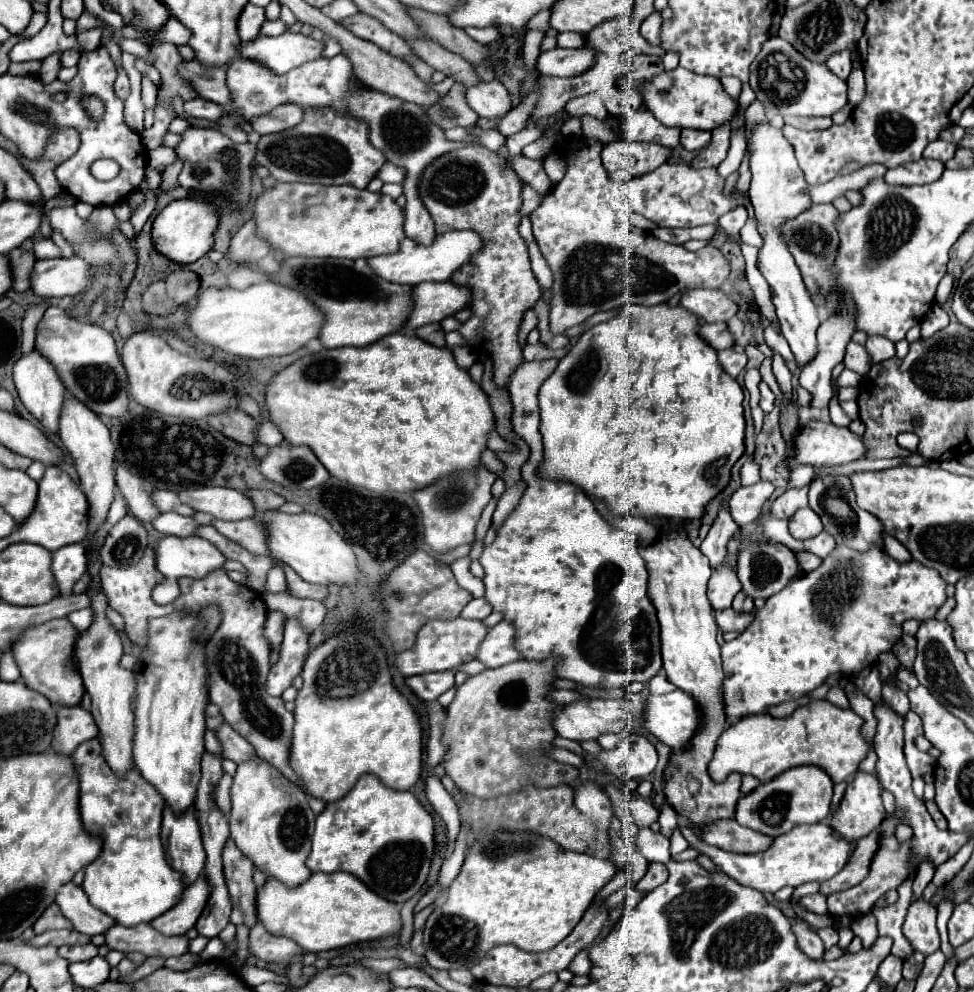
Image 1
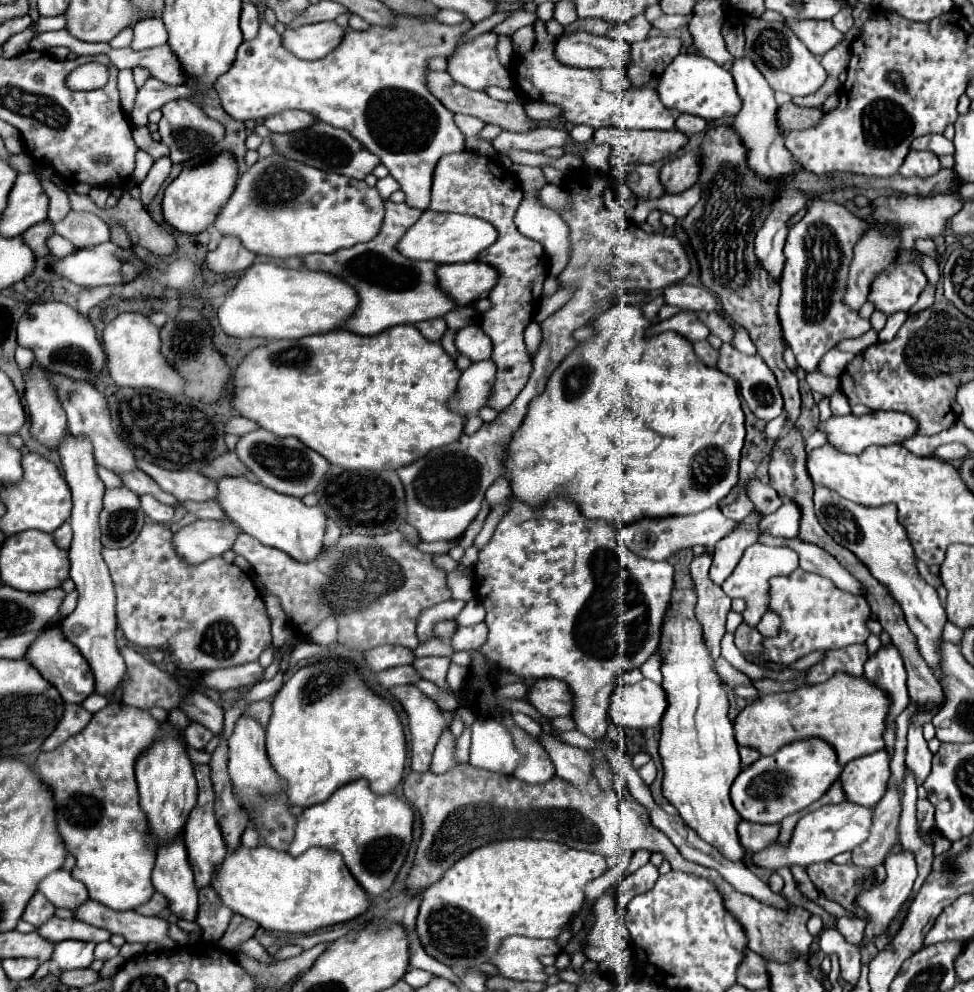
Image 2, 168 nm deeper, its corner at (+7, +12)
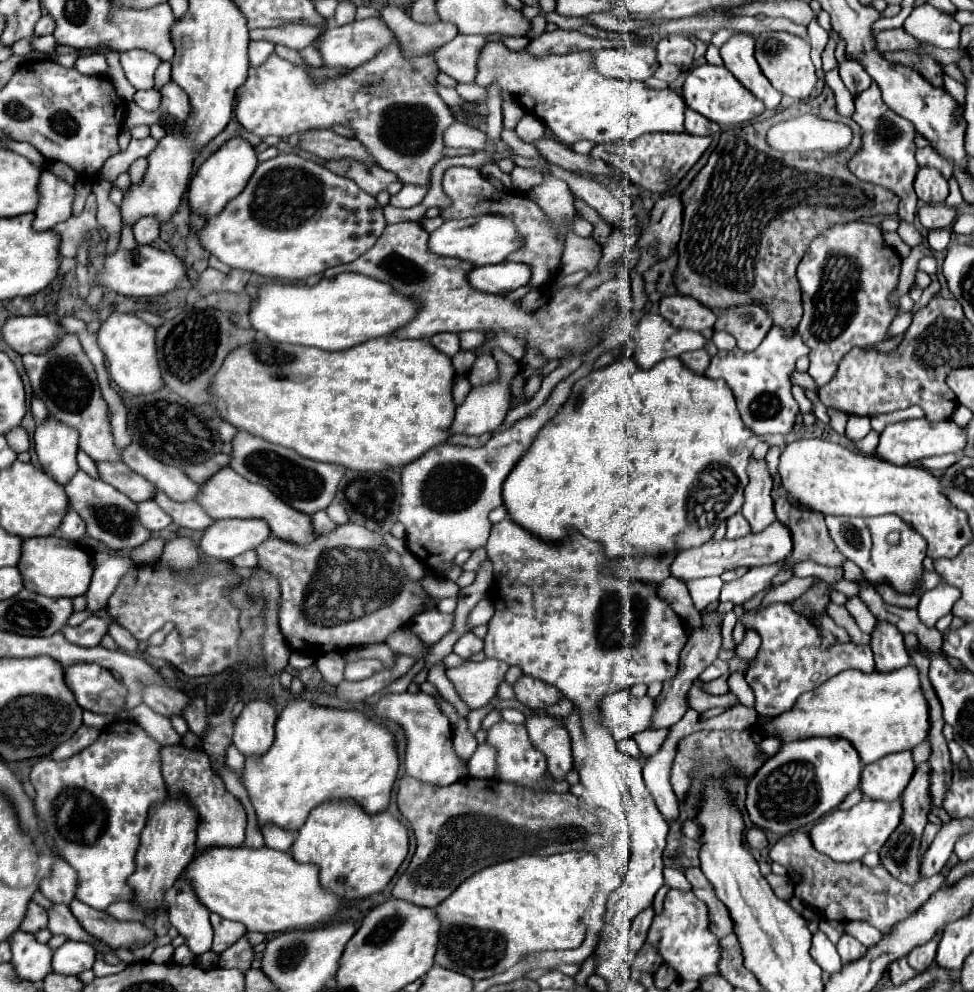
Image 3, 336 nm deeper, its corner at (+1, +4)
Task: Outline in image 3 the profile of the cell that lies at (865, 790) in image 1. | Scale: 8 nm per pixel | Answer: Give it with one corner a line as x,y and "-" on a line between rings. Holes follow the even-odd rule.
897,752
863,766
861,792
869,800
897,800
905,790
915,764
911,752

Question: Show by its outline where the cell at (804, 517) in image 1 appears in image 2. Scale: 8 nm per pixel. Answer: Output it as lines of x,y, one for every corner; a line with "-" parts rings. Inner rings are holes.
785,500
779,510
759,520
759,532
773,538
795,538
795,532
799,532
799,508

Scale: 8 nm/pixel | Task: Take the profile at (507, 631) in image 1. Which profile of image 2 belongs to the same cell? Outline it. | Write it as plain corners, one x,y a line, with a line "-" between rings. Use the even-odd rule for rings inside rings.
481,622
481,624
475,624
475,626
469,626
469,628
457,628
453,638
451,638
451,646
455,652
461,652
461,650
479,650
487,640
487,626

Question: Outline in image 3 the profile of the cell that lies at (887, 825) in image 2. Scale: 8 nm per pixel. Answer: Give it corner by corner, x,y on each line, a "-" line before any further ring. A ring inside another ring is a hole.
919,764
907,784
907,788
901,794
901,804
903,804
903,814
901,814
901,824
897,826
897,830
893,832
893,836
889,836
889,840
885,842
885,846
879,850
879,858
881,858
881,866
887,868
887,872
905,882
905,884
915,884
919,880
919,842
921,842
921,834
923,828
927,824
927,812
929,812
929,764

